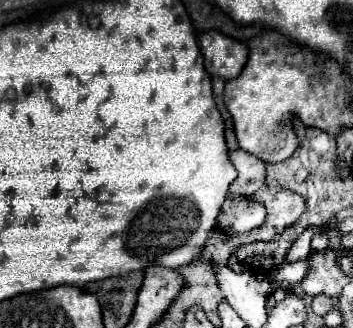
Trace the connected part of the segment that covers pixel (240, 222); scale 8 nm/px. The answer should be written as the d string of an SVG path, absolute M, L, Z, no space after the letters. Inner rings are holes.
M228 195L218 215L218 227L228 231L230 235L238 235L262 225L264 217L266 209L260 203L254 203L248 197Z

